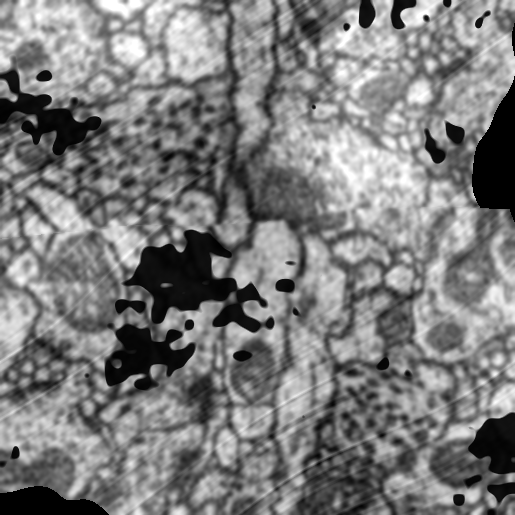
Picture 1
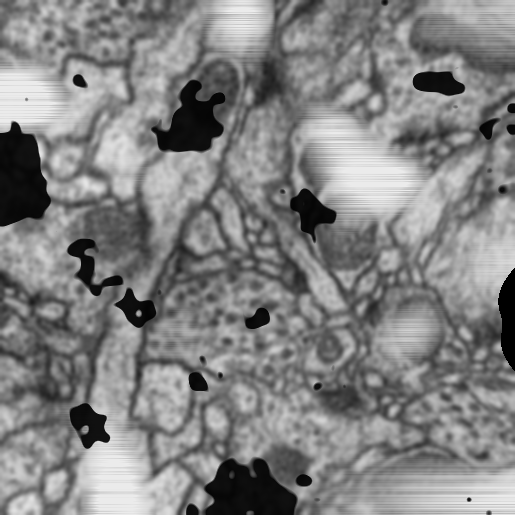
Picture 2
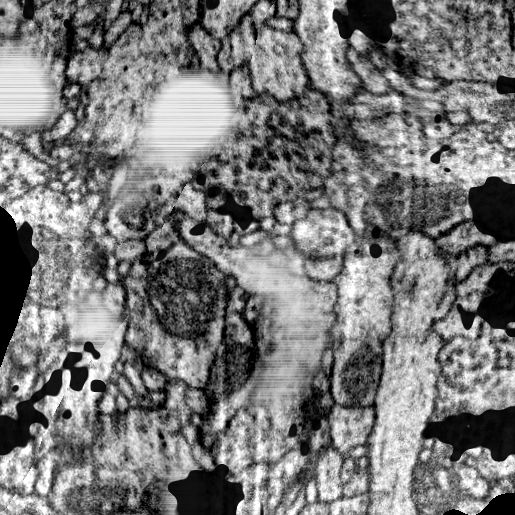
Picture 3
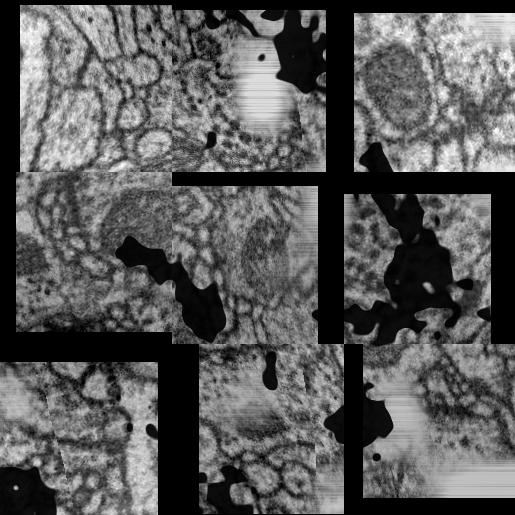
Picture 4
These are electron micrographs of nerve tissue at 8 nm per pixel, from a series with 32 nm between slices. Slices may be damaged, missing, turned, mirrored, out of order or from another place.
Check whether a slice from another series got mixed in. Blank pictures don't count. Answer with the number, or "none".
none

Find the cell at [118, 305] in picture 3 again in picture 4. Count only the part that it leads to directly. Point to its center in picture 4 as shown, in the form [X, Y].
[202, 279]

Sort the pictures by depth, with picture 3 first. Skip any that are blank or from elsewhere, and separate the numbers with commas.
3, 1, 2, 4

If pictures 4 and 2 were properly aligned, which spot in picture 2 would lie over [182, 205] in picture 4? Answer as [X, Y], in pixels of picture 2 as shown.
[328, 347]

